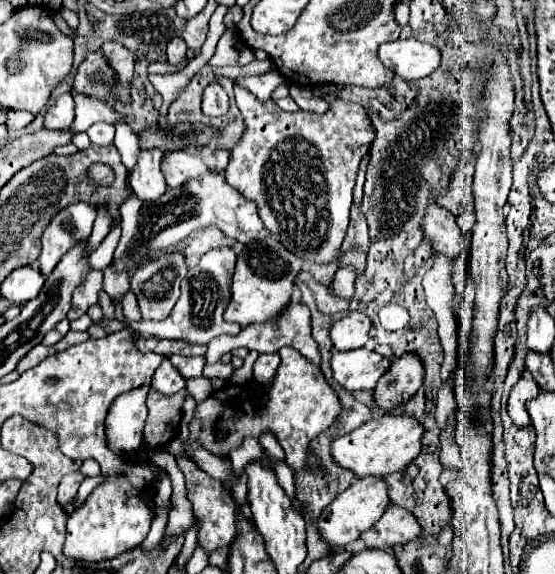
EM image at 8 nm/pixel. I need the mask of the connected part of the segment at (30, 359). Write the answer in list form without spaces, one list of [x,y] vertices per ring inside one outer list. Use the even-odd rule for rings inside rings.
[[[35,345],[21,361],[19,361],[19,365],[17,365],[17,371],[19,373],[23,373],[23,371],[27,371],[27,369],[31,369],[31,367],[35,367],[41,359],[45,359],[45,357],[49,357],[51,353],[55,351],[55,347],[45,347],[45,345]]]

